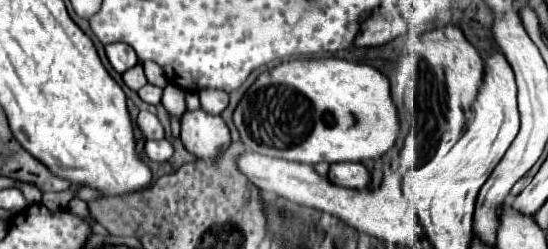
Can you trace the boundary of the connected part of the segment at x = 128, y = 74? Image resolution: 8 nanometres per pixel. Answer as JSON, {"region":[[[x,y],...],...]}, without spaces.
{"region":[[[137,63],[137,65],[131,67],[129,71],[125,71],[125,73],[123,73],[123,81],[125,81],[125,85],[127,85],[129,89],[133,89],[133,91],[139,91],[143,85],[147,85],[147,77],[145,77],[145,73],[143,73],[143,65]]]}

